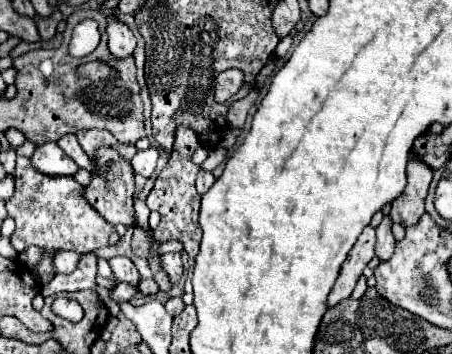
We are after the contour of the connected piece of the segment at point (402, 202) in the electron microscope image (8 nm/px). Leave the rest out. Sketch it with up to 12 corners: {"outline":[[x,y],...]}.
{"outline":[[413,151],[407,189],[391,203],[393,223],[413,225],[425,213],[431,167]]}

